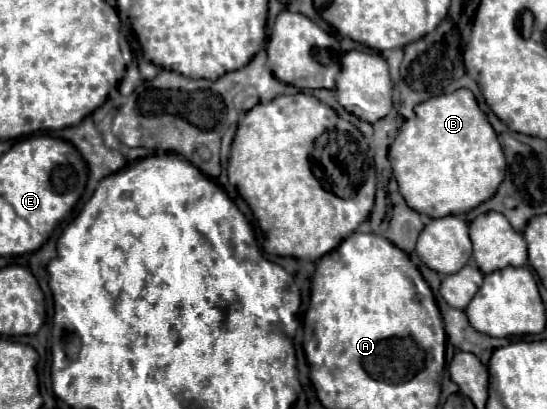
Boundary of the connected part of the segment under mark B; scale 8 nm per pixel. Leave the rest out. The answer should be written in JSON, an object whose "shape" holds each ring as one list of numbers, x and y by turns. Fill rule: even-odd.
{"shape":[[461,88,451,94,433,96,421,102,415,108,415,114,417,118,421,118,421,126,425,128,419,128,417,134,415,120,407,120,405,126,399,130,395,142,389,146,389,160,393,166,393,174,399,182,399,192,405,198,407,206,417,210,419,214,427,214,431,218,443,218,449,214,467,214,481,202,489,200,505,178,505,156,497,140,497,134,487,122,485,112,479,108,473,92]]}

